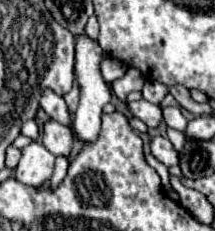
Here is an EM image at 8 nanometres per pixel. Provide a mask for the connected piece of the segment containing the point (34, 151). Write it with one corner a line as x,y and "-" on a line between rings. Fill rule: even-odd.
32,141
22,149
20,163
16,167
16,179
24,185
44,185
54,171
54,155
38,141

